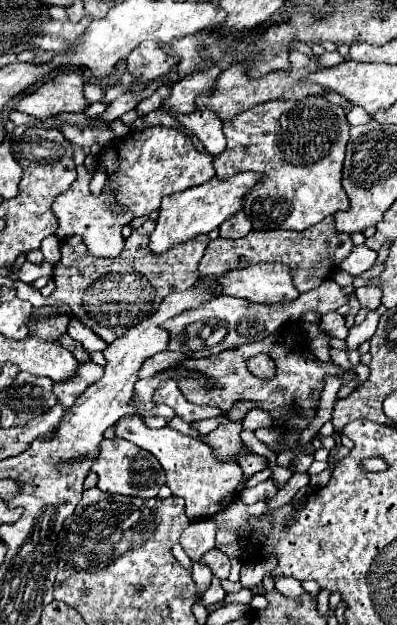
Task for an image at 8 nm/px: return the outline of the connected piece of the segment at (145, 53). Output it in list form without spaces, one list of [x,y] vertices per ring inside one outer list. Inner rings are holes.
[[[142,42],[128,56],[128,74],[138,80],[152,82],[164,74],[168,74],[178,62],[180,56],[168,56],[156,42]]]

